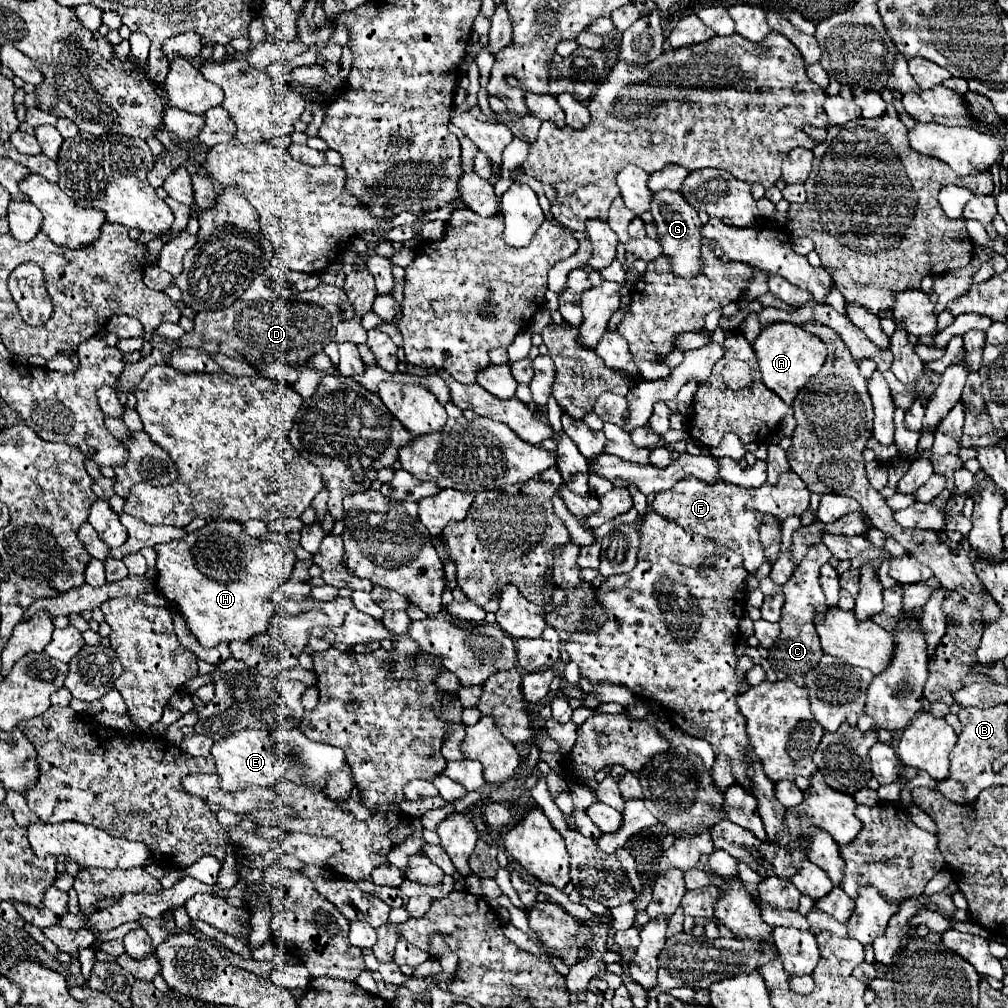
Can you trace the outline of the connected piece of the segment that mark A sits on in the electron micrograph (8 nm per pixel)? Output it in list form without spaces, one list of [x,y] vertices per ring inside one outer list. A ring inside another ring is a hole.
[[[773,323],[761,331],[757,341],[753,343],[753,351],[759,361],[761,381],[773,393],[777,393],[787,405],[792,406],[799,389],[807,385],[807,381],[819,373],[825,363],[825,345],[819,337],[807,333],[803,327],[793,323]]]

